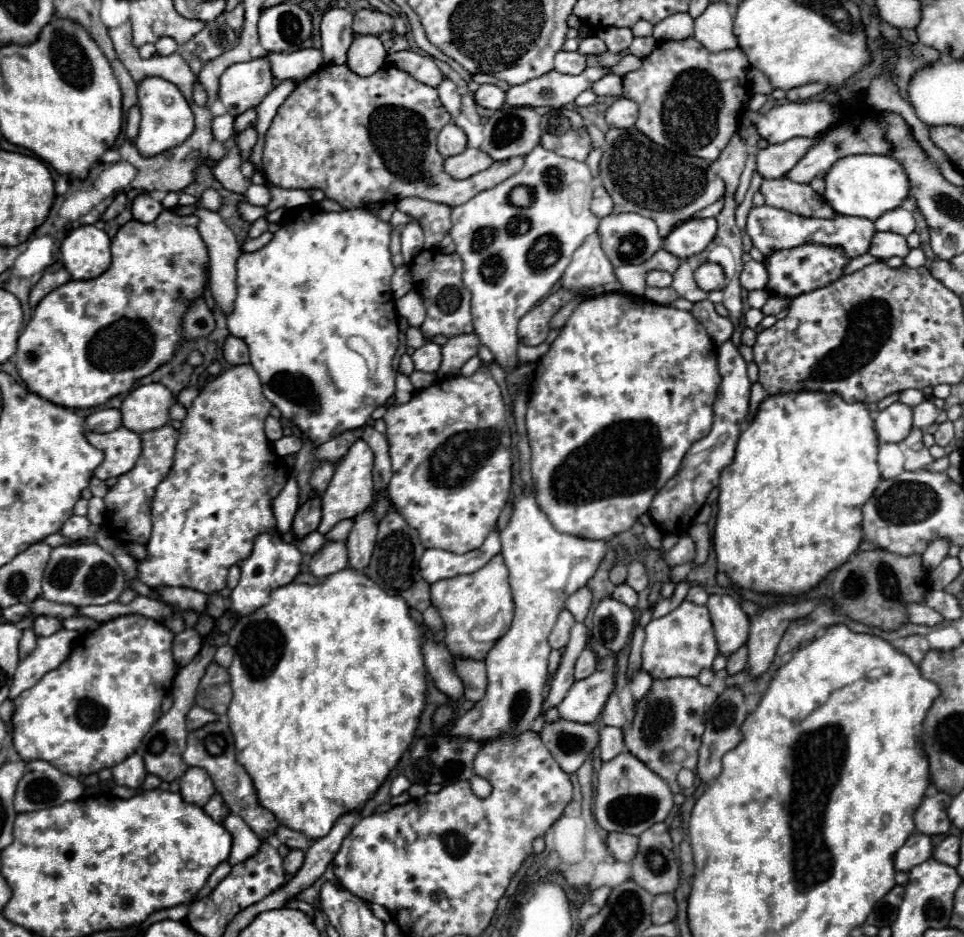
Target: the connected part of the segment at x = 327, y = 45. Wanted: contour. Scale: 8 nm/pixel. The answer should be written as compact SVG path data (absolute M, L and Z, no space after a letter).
M331 9L321 21L321 51L327 65L345 65L347 51L355 39L353 15L345 9Z

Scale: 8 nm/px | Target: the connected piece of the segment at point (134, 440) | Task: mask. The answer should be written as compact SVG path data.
M125 427L111 433L87 433L87 441L105 453L103 463L95 469L95 477L103 481L133 469L141 455L141 437Z

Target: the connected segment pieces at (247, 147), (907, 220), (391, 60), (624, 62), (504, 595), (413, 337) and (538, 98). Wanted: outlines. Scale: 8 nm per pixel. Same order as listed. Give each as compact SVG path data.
M253 125L247 127L247 129L243 129L243 131L237 135L237 141L239 141L239 145L241 145L243 159L247 159L249 153L251 153L251 149L253 149L253 145L255 145L255 141L257 141L257 131L253 129Z
M899 207L893 211L887 211L875 221L875 231L891 231L907 237L909 233L915 231L915 217L911 211Z
M397 51L387 55L387 63L395 65L397 69L409 73L411 77L429 87L437 87L443 79L443 73L435 65L435 59L429 55L421 55L415 51Z
M625 55L625 57L619 61L619 65L617 65L617 75L624 77L625 73L639 69L641 63L643 63L643 61L641 61L639 57L635 57L635 55Z
M501 555L493 557L493 561L489 561L483 569L479 569L471 575L451 577L451 579L443 579L443 581L433 583L431 585L431 603L437 607L443 623L445 623L447 649L455 657L485 659L485 655L493 647L493 643L473 641L471 631L481 623L493 621L497 611L503 611L505 623L511 623L511 619L513 619L513 597L511 597L511 589L507 583L507 567L503 563L503 557Z
M407 327L407 331L405 331L405 339L407 339L407 345L413 347L413 349L417 349L417 347L421 347L421 345L425 343L423 333L421 333L417 327Z
M587 67L581 75L563 75L549 71L523 85L515 85L507 91L507 105L511 107L565 107L575 101L579 93L591 89L591 85L607 75L601 67Z

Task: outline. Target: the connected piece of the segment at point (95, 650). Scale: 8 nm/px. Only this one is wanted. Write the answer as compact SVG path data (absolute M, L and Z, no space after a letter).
M143 615L115 617L81 637L61 667L49 671L33 689L27 689L15 699L13 745L21 759L43 759L57 765L61 773L83 777L113 767L133 755L143 735L157 721L161 699L177 673L171 657L171 641L173 631Z

